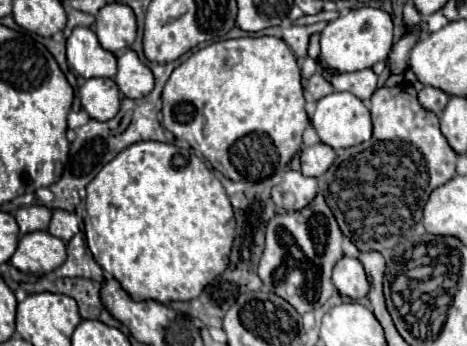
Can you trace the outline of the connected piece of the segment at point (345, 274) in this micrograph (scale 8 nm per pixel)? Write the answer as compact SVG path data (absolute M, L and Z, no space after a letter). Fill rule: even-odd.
M344 256L336 264L336 270L332 274L332 282L342 296L348 296L352 300L360 300L368 294L368 280L366 280L362 264L356 258Z

